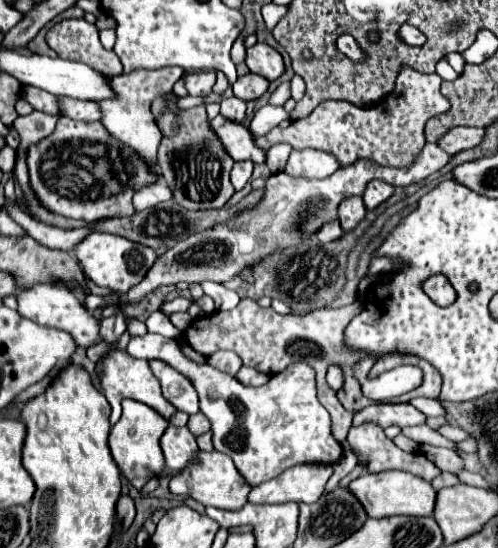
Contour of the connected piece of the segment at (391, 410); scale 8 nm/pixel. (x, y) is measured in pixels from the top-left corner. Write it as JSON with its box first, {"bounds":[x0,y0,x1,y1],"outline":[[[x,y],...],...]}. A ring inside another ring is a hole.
{"bounds":[353,403,427,429],"outline":[[[375,403],[369,405],[361,411],[355,413],[353,417],[353,427],[359,427],[361,423],[375,423],[381,429],[397,425],[397,427],[407,427],[407,425],[425,425],[427,417],[415,409],[411,403]]]}

